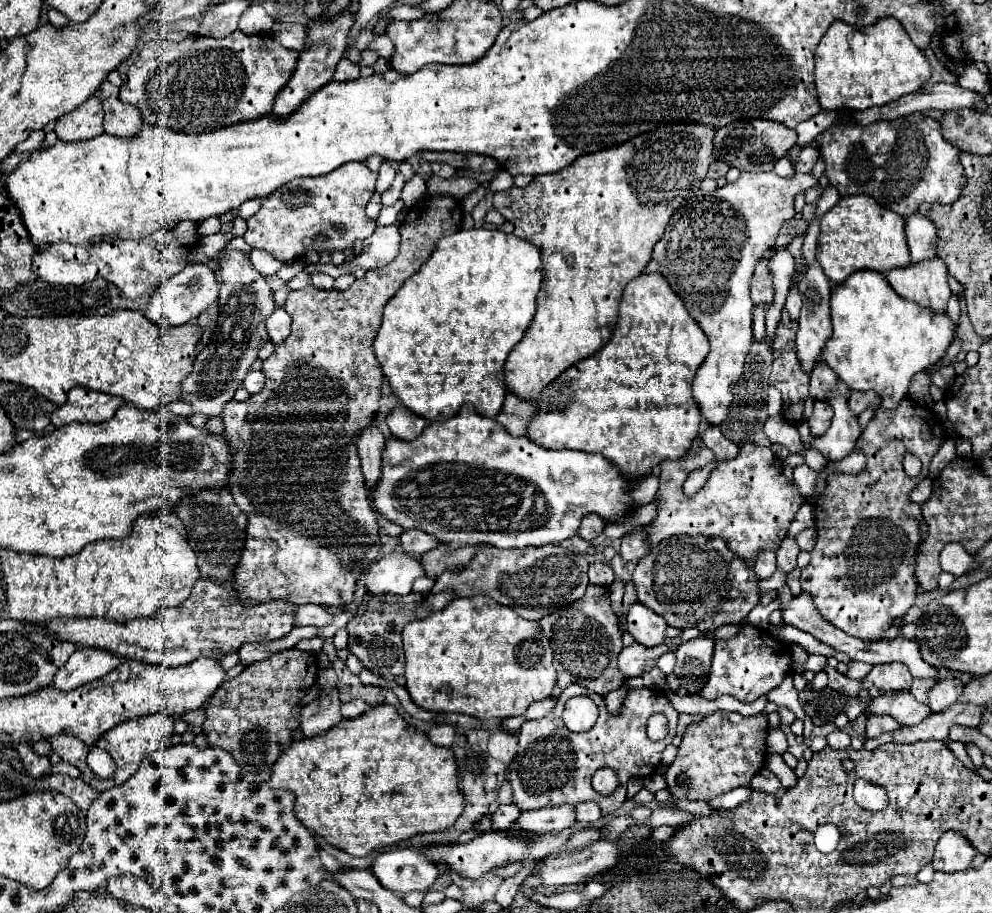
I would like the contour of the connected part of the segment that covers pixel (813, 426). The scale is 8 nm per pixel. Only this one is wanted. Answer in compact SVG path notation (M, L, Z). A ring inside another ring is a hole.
M816 401L814 403L814 413L808 419L810 435L818 437L820 433L826 433L826 429L830 427L830 421L832 421L832 407L826 401Z

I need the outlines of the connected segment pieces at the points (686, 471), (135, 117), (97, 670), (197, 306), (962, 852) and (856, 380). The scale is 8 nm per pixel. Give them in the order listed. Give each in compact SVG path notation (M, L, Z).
M696 439L692 443L692 449L676 461L664 461L660 467L664 469L660 473L660 489L658 489L658 499L660 499L660 507L658 507L658 517L652 521L652 525L644 527L644 531L638 533L630 533L622 539L622 547L620 547L620 555L626 561L638 561L642 559L654 545L658 545L662 539L668 539L672 535L704 535L704 537L722 537L728 547L740 555L746 565L754 565L756 561L756 551L762 549L770 549L776 551L778 545L782 543L782 539L788 535L788 527L794 521L796 511L804 505L804 497L800 497L800 491L796 487L794 481L788 481L782 475L782 469L778 467L778 463L782 463L768 447L756 447L752 443L744 443L740 447L740 453L736 459L728 459L728 461L718 461L716 467L710 471L708 481L704 483L704 487L694 495L694 497L686 497L682 491L682 483L686 481L686 477L694 471L694 469L702 469L710 463L714 463L716 457L710 449L702 447L702 441Z
M110 97L102 101L104 105L104 131L114 137L136 137L140 133L140 113L134 105L122 103L118 97Z
M78 647L66 665L58 669L54 677L54 687L62 691L72 691L76 687L82 687L86 683L92 683L96 679L102 679L106 673L116 669L122 663L122 659L114 653L108 653L104 649L92 649L92 647Z
M196 263L196 265L186 265L178 275L164 281L156 289L156 293L152 295L152 301L148 303L148 307L142 313L144 313L146 319L150 319L150 321L154 321L158 325L176 327L176 325L184 325L188 321L196 319L216 299L218 299L218 283L214 279L214 271L208 269L202 263Z
M948 831L940 837L936 845L932 867L934 871L942 871L942 873L964 871L970 867L974 855L976 851L970 847L970 843L962 835Z
M858 271L850 275L844 283L836 285L832 289L830 309L832 309L834 333L824 349L828 367L838 377L842 377L842 381L851 389L874 390L882 399L880 407L890 407L890 409L896 409L900 399L906 397L908 385L918 371L932 369L946 355L954 339L954 331L958 327L958 323L952 323L952 319L946 313L930 313L930 309L922 309L898 297L894 289L888 285L888 281L876 271Z

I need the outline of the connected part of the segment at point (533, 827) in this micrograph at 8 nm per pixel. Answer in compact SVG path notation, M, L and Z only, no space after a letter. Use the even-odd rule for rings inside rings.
M560 805L538 811L522 811L512 829L522 829L522 833L544 835L550 831L562 831L572 823L574 823L574 805Z

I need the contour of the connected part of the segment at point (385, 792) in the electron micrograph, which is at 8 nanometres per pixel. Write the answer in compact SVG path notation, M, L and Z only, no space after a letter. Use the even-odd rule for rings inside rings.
M376 705L356 719L342 719L322 735L292 741L272 765L270 777L272 789L284 789L296 795L294 813L306 829L354 857L364 857L418 833L448 829L464 809L452 749L430 743L428 735L412 729L392 705Z

